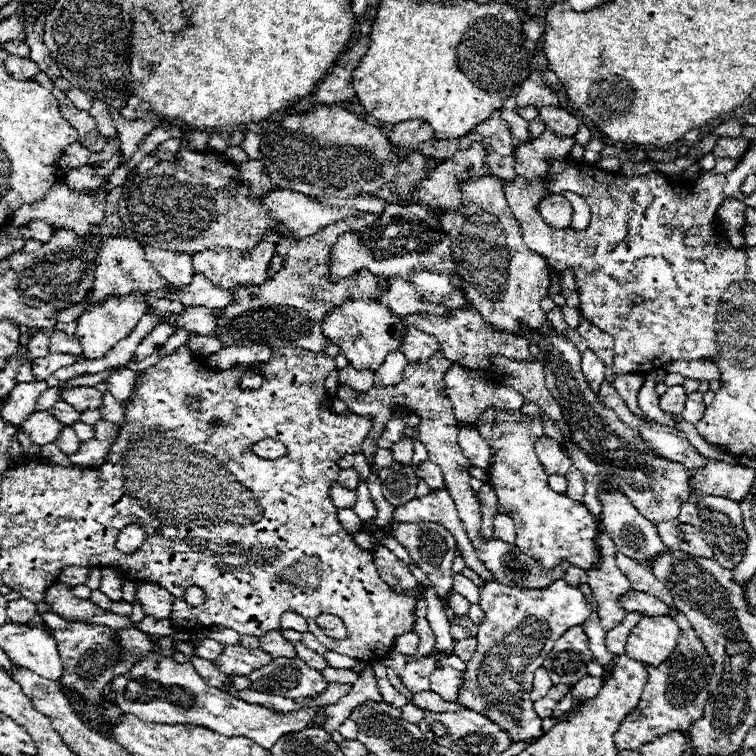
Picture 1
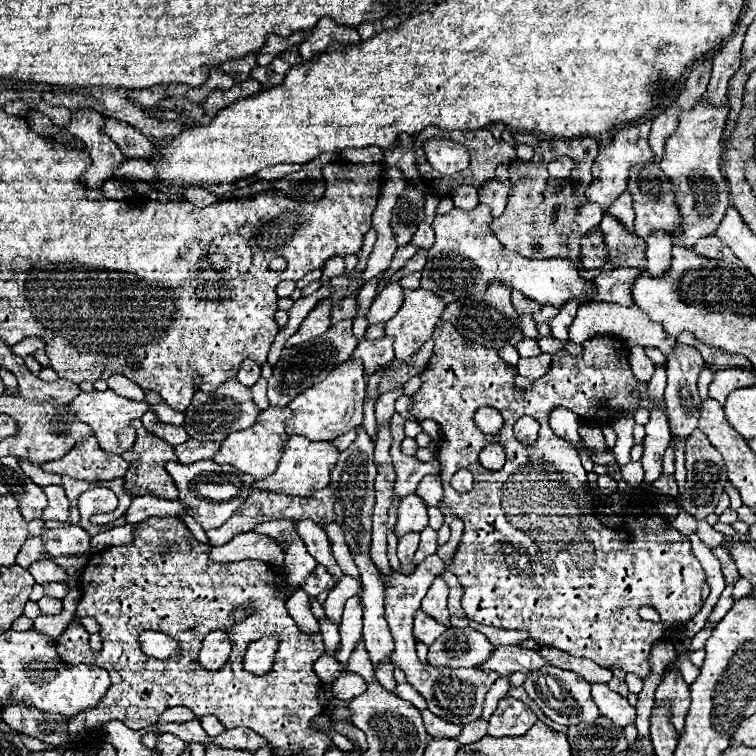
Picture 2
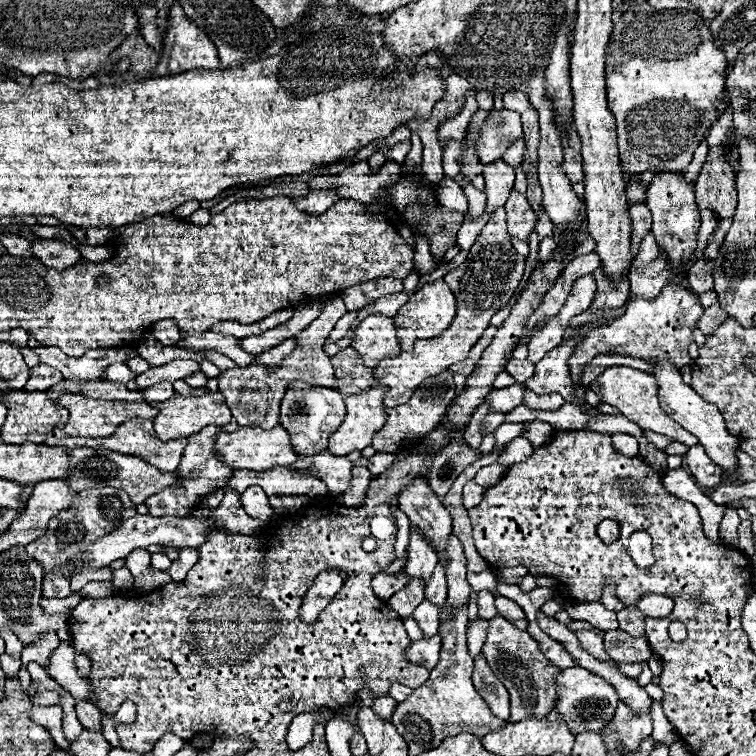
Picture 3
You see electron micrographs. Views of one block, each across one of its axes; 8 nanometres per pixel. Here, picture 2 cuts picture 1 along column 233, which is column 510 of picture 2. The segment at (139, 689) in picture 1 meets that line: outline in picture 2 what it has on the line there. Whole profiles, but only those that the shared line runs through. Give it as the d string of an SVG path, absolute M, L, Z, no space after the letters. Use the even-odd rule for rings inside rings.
M506 696L488 720L490 736L522 736L536 722L536 714L518 698Z

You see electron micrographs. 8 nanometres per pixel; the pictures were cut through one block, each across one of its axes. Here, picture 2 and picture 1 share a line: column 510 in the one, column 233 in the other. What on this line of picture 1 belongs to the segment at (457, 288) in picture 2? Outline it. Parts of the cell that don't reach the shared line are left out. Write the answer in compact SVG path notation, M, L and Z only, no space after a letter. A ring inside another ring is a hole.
M270 234L268 240L262 240L256 252L248 256L240 256L240 252L224 248L196 252L192 256L192 266L196 274L202 274L222 290L232 290L248 282L258 286L268 278L266 268L274 256L274 242L276 236Z

